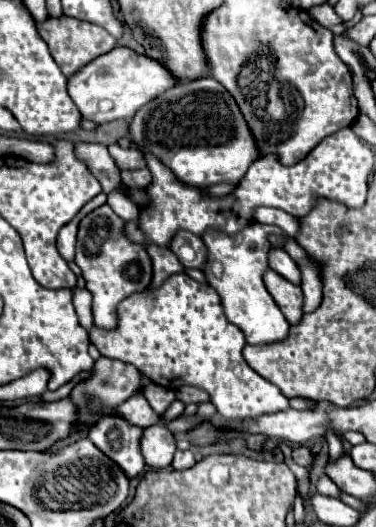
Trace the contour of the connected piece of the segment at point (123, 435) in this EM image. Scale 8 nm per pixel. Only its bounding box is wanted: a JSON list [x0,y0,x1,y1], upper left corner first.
[88,418,146,480]

